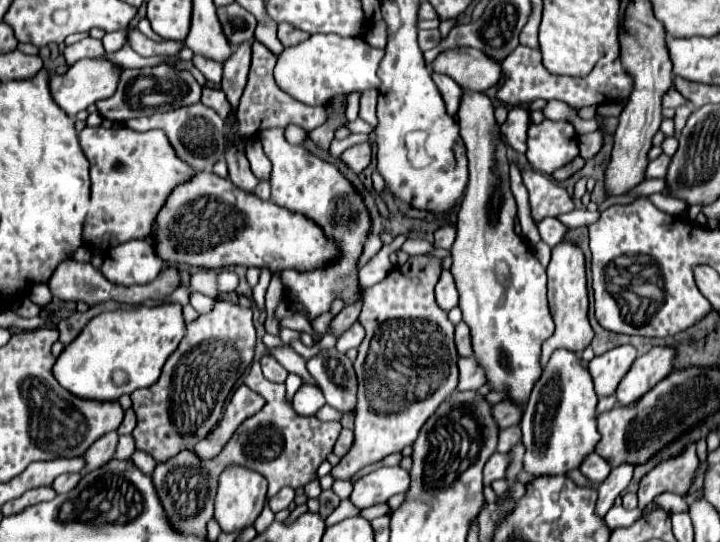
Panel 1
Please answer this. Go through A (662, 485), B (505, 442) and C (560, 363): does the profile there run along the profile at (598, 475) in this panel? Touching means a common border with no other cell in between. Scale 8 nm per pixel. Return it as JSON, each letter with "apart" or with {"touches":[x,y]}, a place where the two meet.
{"A":"apart","B":"apart","C":{"touches":[585,458]}}

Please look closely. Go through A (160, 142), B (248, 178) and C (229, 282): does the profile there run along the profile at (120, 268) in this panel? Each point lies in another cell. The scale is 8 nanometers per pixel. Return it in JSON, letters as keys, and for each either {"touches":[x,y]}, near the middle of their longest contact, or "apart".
{"A":{"touches":[124,242]},"B":"apart","C":"apart"}

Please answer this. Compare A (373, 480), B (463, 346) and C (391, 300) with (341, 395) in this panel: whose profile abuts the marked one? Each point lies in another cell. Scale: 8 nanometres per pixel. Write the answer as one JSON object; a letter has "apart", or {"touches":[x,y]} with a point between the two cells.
{"A":"apart","B":"apart","C":{"touches":[357,386]}}

